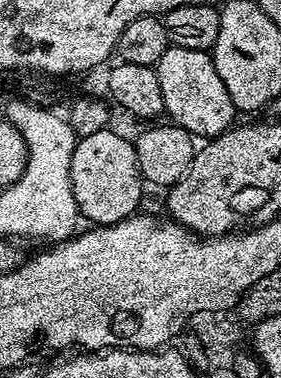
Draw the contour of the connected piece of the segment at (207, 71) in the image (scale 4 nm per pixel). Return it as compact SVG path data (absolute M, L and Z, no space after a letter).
M169 46L158 61L157 76L159 86L163 89L163 105L165 115L176 126L182 127L194 137L212 137L222 135L234 126L235 108L231 101L231 93L227 93L227 85L219 78L215 70L213 56L208 51L199 49L179 49Z

